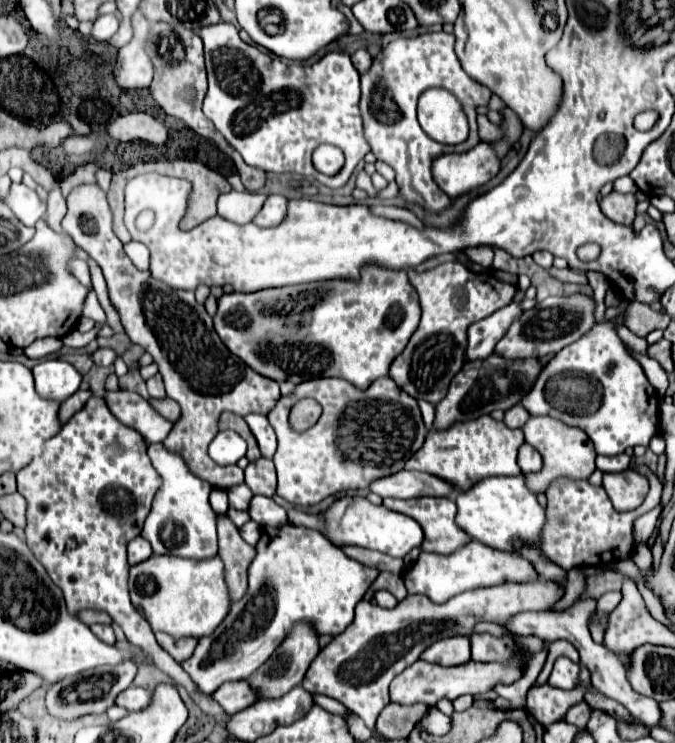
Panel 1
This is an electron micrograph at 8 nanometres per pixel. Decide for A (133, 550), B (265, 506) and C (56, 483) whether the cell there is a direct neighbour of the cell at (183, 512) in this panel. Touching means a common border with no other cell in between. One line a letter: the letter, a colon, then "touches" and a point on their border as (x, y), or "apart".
A: touches (148, 542)
B: apart
C: touches (156, 491)

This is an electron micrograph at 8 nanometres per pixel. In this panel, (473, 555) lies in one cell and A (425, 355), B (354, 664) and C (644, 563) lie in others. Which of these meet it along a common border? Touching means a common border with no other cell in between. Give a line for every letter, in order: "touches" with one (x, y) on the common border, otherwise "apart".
A: apart
B: touches (471, 589)
C: apart

